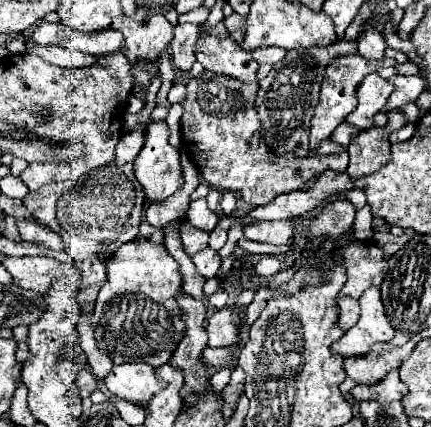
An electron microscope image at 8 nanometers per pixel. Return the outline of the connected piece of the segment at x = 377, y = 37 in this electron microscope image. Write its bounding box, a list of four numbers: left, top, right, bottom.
[356,25,386,59]

